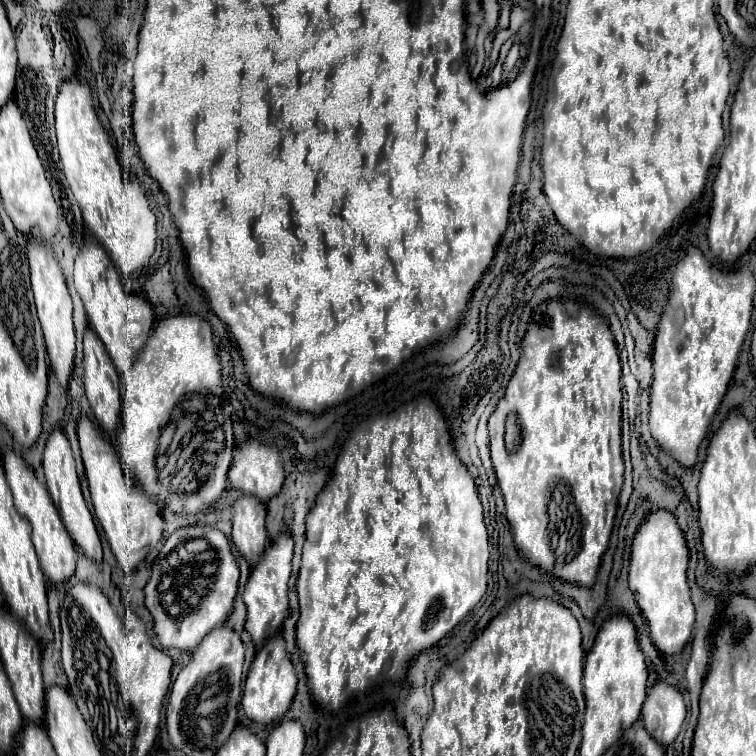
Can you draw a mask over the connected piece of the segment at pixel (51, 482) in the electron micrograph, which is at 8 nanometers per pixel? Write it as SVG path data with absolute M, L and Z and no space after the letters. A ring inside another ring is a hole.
M55 428L51 432L51 436L47 438L47 444L45 444L45 450L43 450L43 472L45 472L45 484L47 484L47 490L51 494L51 500L53 500L69 536L71 536L71 540L75 542L75 546L79 550L83 550L83 554L87 558L101 562L101 542L99 542L99 536L97 536L97 528L95 528L93 516L91 516L91 512L89 512L89 508L83 500L79 478L77 478L77 472L75 472L73 452L71 452L69 440L63 434L61 428Z

